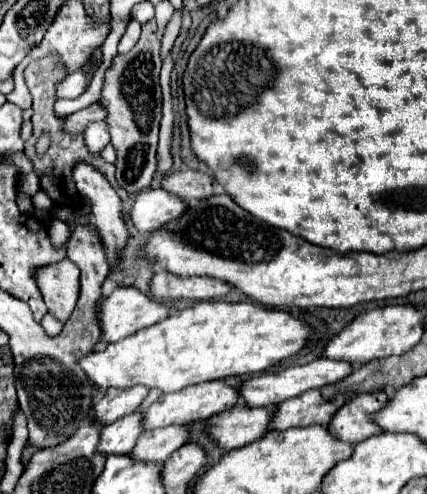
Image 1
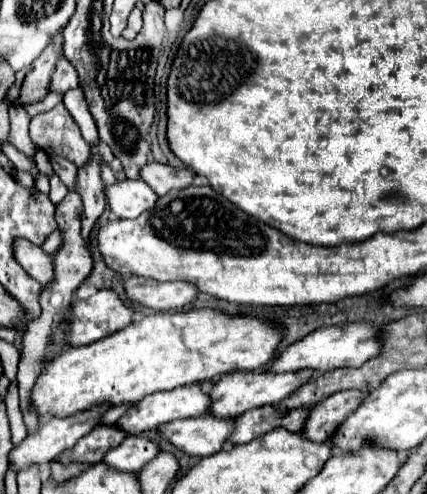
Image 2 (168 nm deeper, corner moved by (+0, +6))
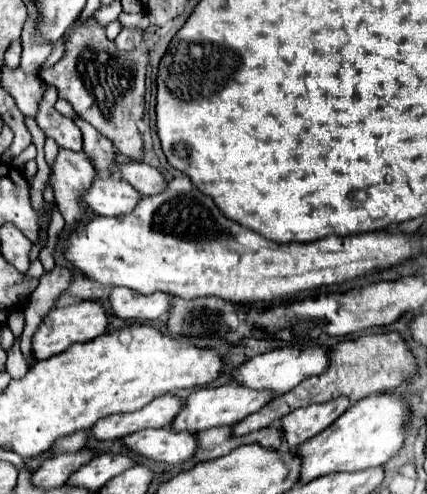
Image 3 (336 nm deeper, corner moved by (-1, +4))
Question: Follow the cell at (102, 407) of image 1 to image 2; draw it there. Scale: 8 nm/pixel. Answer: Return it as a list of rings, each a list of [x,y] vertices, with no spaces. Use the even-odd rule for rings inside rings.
[[[101,405],[101,409],[89,409],[89,413],[75,413],[73,417],[53,417],[47,423],[39,425],[39,429],[31,435],[27,435],[23,439],[23,443],[19,447],[15,447],[9,453],[9,461],[13,463],[15,471],[21,471],[33,463],[49,463],[51,459],[57,457],[57,453],[63,453],[65,449],[71,449],[85,433],[89,433],[93,427],[99,425],[99,419],[105,415],[105,405]]]

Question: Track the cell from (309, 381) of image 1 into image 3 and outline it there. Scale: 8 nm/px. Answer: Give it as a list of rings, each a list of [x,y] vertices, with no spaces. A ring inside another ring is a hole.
[[[236,383],[220,385],[220,387],[214,387],[214,389],[198,389],[198,391],[194,391],[186,397],[182,411],[178,413],[178,417],[172,419],[168,429],[172,429],[174,433],[180,433],[180,431],[198,433],[198,431],[212,429],[212,427],[222,427],[222,425],[232,427],[238,421],[242,421],[244,417],[248,417],[250,413],[256,413],[270,399],[272,399],[270,391],[256,391],[256,389],[240,387]]]

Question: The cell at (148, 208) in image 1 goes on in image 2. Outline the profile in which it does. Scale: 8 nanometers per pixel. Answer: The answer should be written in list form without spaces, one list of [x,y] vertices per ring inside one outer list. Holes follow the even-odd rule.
[[[141,179],[113,183],[107,189],[107,205],[119,219],[137,219],[145,209],[153,209],[155,203],[157,193]]]

